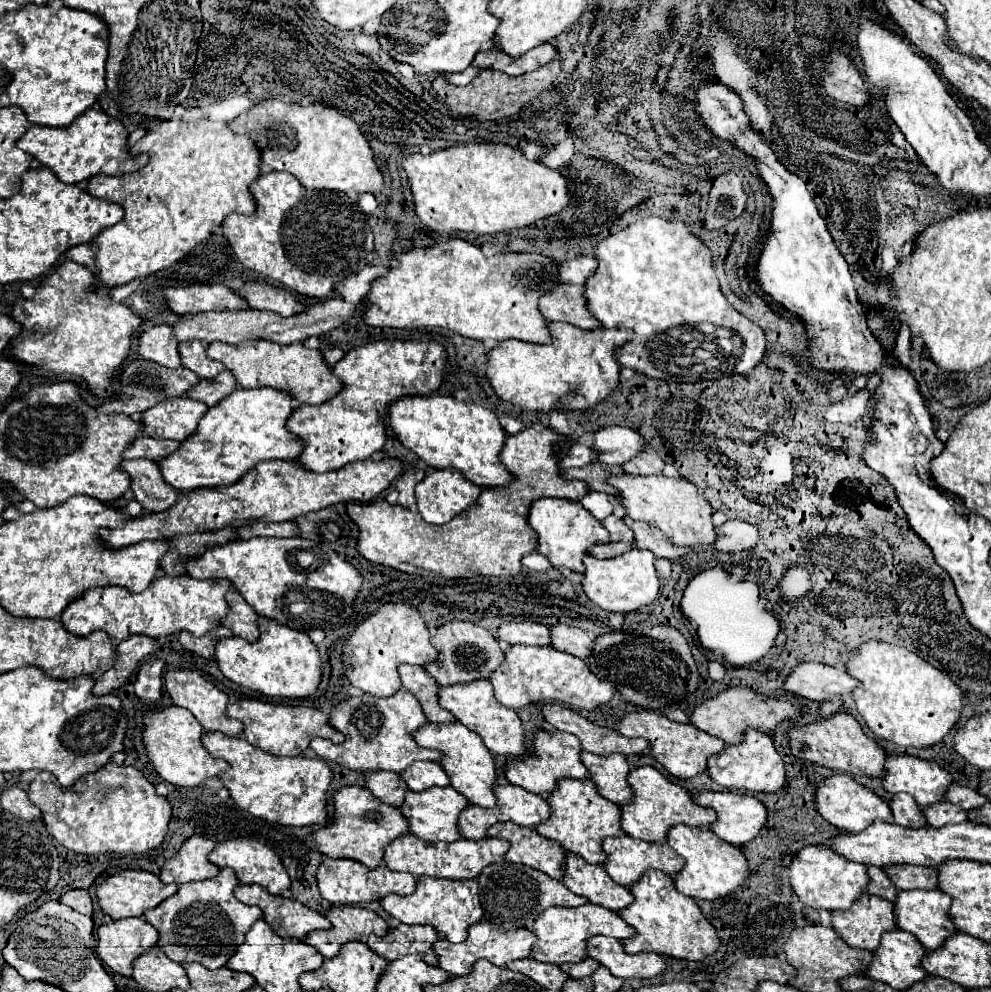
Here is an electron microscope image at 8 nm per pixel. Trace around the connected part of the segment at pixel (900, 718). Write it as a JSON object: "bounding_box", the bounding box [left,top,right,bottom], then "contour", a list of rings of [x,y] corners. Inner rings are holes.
{"bounding_box":[846,641,964,749],"contour":[[[868,641],[858,649],[858,653],[848,661],[846,667],[852,677],[862,681],[862,685],[854,689],[854,699],[858,713],[876,737],[892,741],[900,747],[924,749],[940,743],[956,727],[962,713],[964,691],[944,671],[932,667],[922,657],[912,655],[912,651],[908,651],[906,647],[890,645],[884,641]]]}

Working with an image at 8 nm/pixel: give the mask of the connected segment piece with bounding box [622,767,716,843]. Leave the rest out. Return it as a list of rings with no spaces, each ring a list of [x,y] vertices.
[[[638,767],[630,771],[628,783],[632,785],[636,799],[628,805],[622,805],[622,829],[630,837],[644,839],[650,843],[666,843],[668,833],[674,825],[694,825],[694,827],[708,827],[712,821],[716,821],[716,811],[696,805],[690,791],[680,787],[678,783],[670,781],[666,775],[662,775],[654,767]]]

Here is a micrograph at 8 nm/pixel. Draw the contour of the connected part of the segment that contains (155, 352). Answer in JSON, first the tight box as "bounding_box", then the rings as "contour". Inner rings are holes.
{"bounding_box":[140,325,182,367],"contour":[[[154,325],[140,333],[140,355],[164,367],[182,367],[178,341],[170,325]]]}

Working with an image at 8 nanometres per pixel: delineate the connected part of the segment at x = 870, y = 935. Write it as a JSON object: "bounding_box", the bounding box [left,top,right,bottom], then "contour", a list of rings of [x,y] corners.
{"bounding_box":[832,893,896,951],"contour":[[[868,893],[846,911],[832,911],[832,919],[834,929],[848,945],[870,951],[880,947],[882,933],[896,929],[892,901]]]}

